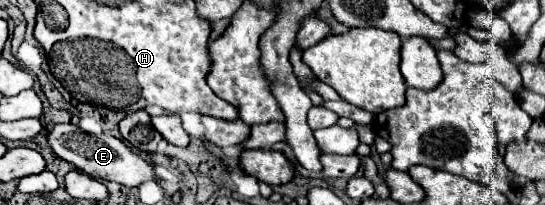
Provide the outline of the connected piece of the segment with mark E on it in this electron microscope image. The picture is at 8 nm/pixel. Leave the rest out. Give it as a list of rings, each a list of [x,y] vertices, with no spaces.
[[[53,124],[51,130],[47,130],[47,144],[51,148],[51,152],[73,164],[75,168],[79,168],[81,172],[93,176],[93,178],[101,178],[101,180],[113,180],[117,184],[135,188],[147,180],[153,180],[153,170],[147,158],[139,156],[137,152],[133,152],[129,146],[125,146],[119,138],[115,136],[91,136],[81,132],[77,126],[73,124]]]

